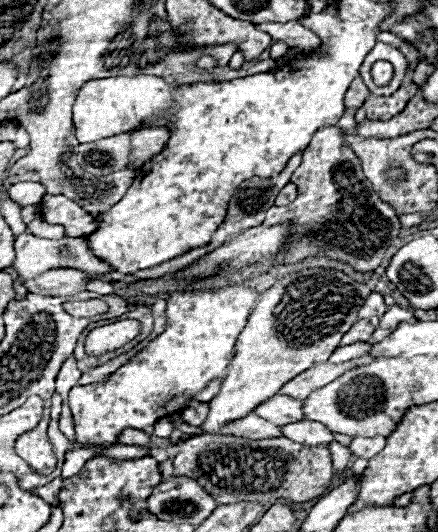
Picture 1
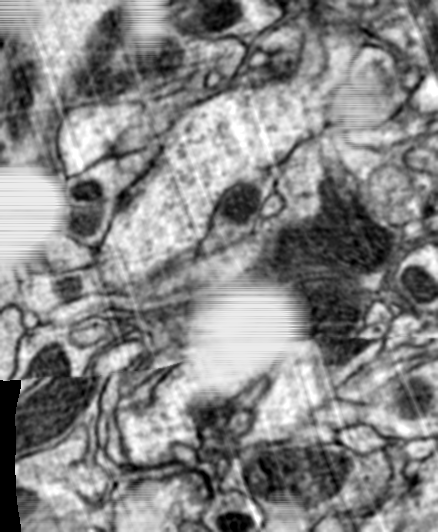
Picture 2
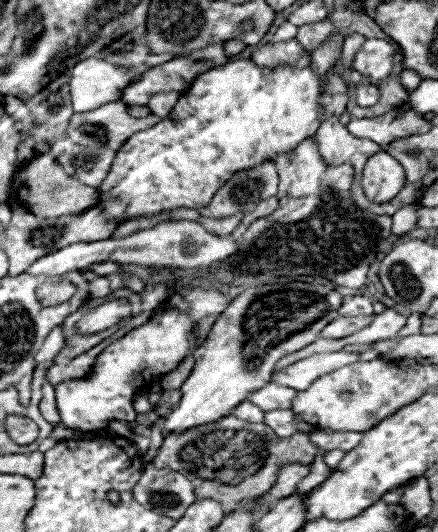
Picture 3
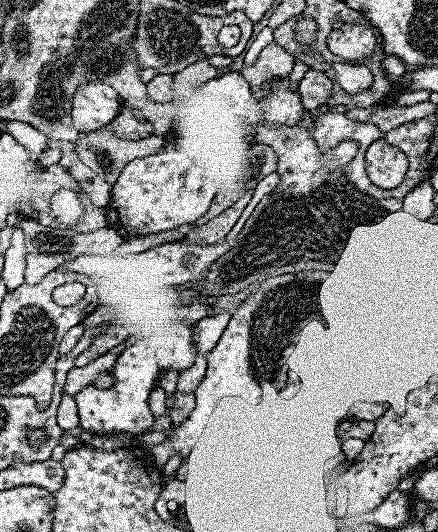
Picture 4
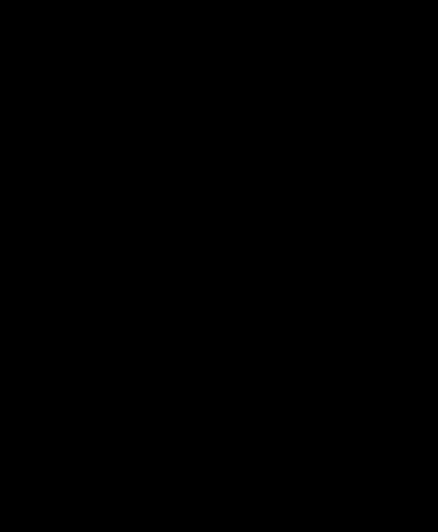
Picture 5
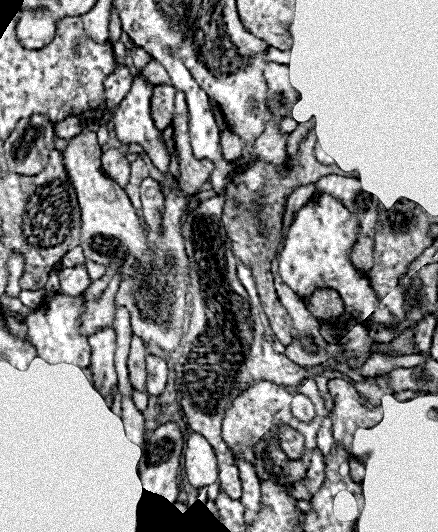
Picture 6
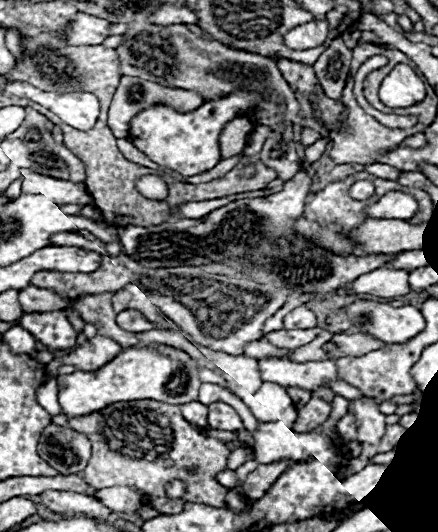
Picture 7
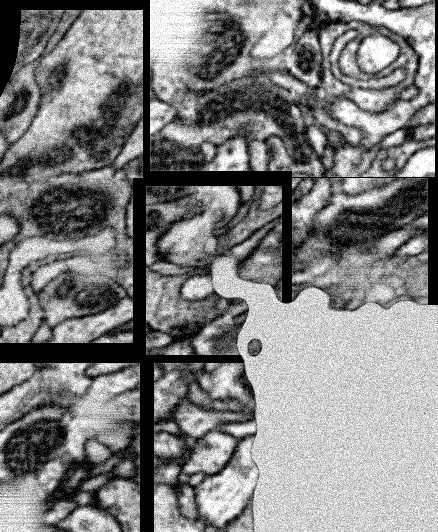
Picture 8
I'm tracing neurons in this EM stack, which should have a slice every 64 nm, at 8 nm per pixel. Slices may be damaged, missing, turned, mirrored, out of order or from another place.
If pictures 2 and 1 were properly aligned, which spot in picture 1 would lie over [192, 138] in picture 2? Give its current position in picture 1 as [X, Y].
[210, 122]

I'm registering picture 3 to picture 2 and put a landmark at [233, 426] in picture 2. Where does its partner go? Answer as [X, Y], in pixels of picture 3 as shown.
[167, 403]

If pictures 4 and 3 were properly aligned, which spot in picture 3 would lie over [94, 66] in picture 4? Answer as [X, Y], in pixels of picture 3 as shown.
[97, 50]

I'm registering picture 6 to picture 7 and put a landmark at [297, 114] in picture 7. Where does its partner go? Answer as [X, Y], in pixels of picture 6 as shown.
[375, 343]

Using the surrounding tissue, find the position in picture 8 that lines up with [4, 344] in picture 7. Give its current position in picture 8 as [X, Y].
[110, 484]

